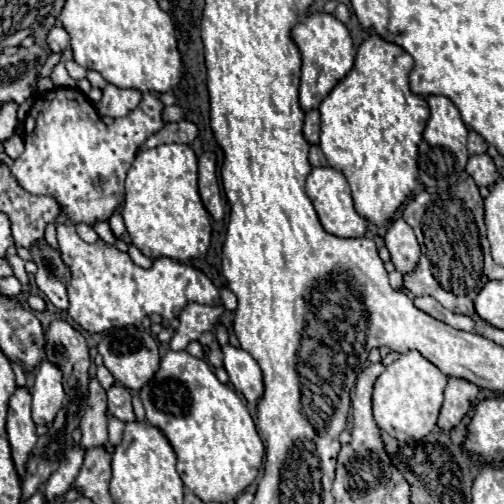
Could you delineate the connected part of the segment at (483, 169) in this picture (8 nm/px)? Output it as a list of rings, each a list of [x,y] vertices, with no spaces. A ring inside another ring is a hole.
[[[478,154],[478,156],[470,156],[468,164],[466,164],[466,172],[474,178],[474,182],[478,186],[492,186],[498,178],[496,166],[492,162],[492,158],[488,154]]]

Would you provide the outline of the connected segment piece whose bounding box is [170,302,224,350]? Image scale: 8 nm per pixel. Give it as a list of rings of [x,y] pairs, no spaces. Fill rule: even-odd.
[[[186,304],[184,312],[180,314],[180,326],[174,330],[170,340],[172,350],[184,350],[188,342],[198,340],[202,332],[212,330],[218,324],[218,316],[222,314],[222,306],[204,306],[204,304]]]

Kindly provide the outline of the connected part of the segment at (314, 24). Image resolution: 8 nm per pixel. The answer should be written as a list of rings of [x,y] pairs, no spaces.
[[[312,14],[292,30],[292,40],[302,54],[302,80],[300,80],[300,106],[304,112],[316,110],[332,88],[352,70],[356,50],[346,26],[332,14]]]

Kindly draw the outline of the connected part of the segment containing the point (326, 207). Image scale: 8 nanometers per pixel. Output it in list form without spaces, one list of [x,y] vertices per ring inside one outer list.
[[[328,166],[312,168],[312,172],[306,178],[306,192],[312,198],[314,208],[318,212],[318,218],[320,218],[326,232],[340,236],[340,238],[360,238],[360,236],[364,236],[366,220],[356,214],[354,204],[352,204],[352,196],[350,196],[350,186],[348,186],[342,172],[332,170]]]

